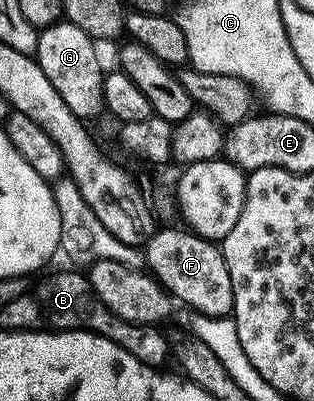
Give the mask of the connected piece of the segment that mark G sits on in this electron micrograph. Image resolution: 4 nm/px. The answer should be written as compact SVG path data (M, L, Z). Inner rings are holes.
M66 21L53 24L52 27L44 27L39 31L39 50L37 61L49 77L53 89L61 93L61 101L73 109L73 113L81 120L91 121L94 115L103 115L103 76L105 67L99 64L99 55L95 52L96 40L90 39L77 25Z

